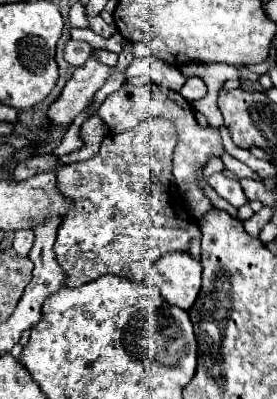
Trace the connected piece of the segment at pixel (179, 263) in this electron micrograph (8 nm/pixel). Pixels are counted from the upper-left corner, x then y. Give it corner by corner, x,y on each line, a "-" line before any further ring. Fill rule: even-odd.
175,251
163,255
147,271
147,281
161,289
161,297
181,309
191,309
201,291
201,261
193,259
189,251

